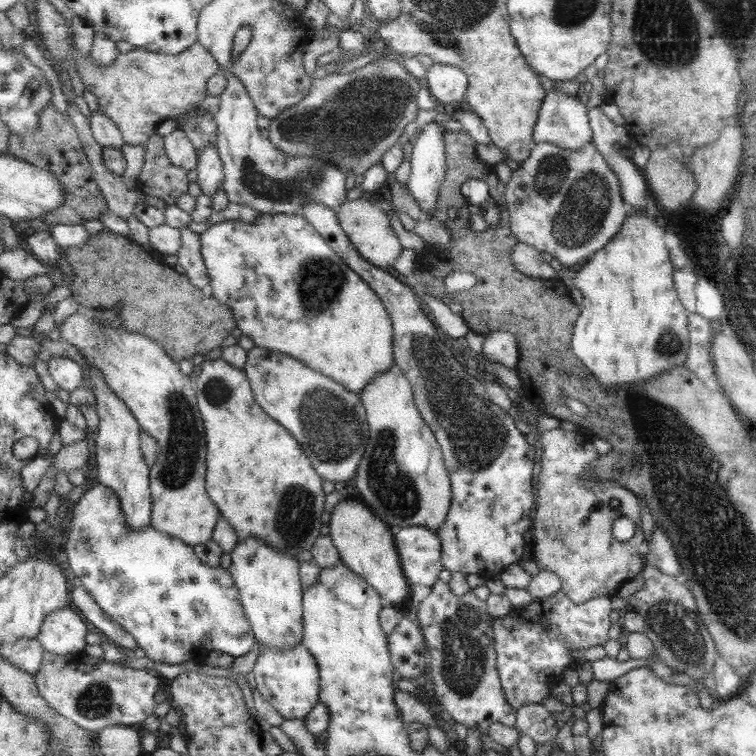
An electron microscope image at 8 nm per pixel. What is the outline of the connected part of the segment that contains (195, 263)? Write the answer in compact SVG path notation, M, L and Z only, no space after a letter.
M182 229L184 244L178 254L178 264L185 270L190 282L197 286L205 295L213 296L211 278L208 274L205 259L201 252L201 236L193 230Z

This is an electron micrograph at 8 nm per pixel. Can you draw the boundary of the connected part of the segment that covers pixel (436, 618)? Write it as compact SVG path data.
M438 580L431 587L432 591L419 602L417 613L421 630L427 638L430 654L430 670L434 682L434 696L443 708L446 716L464 725L468 731L479 731L479 739L489 736L489 727L494 722L507 726L516 726L517 711L505 698L504 685L498 670L498 654L496 651L496 634L494 631L495 617L489 614L488 602L481 600L473 590L463 596L457 596L449 583Z

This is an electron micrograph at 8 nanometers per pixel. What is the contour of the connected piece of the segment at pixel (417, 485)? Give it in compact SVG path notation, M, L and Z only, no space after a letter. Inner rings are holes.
M394 364L360 395L371 427L368 448L356 476L361 500L394 530L422 526L438 531L452 505L452 477L435 431L417 409L408 375Z

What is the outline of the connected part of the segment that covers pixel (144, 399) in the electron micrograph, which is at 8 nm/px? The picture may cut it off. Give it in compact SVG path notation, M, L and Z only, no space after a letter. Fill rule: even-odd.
M80 309L65 319L59 328L62 339L74 345L82 356L87 357L88 362L92 362L104 374L110 389L116 391L128 403L133 415L137 416L142 430L154 436L160 444L161 454L150 473L150 489L153 494L152 526L194 547L209 542L222 512L212 501L206 486L207 434L198 407L194 376L185 374L180 369L180 364L171 359L159 343L143 334L131 334L125 327L116 329L110 325L97 324L93 322L92 311Z

